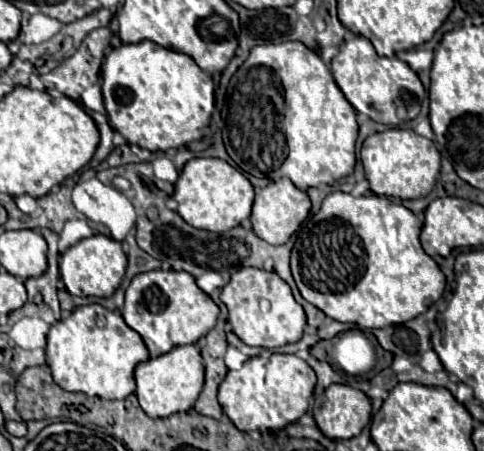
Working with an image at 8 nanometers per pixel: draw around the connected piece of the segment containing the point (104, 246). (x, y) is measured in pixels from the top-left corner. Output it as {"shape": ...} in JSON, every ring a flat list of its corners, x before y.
{"shape":[[96,233,88,239,78,241,70,249,66,249,60,255,58,265,60,265,60,277,72,295,76,295,76,297,82,297,82,295,110,297,118,289,118,285,122,283,122,277,126,273,126,263,128,263,128,259,122,249,122,243,112,237]]}

